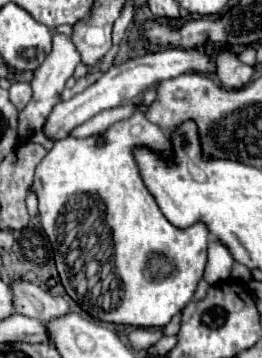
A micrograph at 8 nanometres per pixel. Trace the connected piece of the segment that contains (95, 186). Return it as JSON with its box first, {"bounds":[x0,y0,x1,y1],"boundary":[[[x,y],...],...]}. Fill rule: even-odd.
{"bounds":[31,112,209,328],"boundary":[[[135,112],[131,118],[109,126],[99,136],[83,140],[67,136],[57,140],[35,168],[31,190],[39,198],[43,230],[53,246],[53,258],[65,292],[91,318],[139,328],[163,328],[191,302],[197,290],[207,262],[209,230],[203,222],[197,222],[187,230],[175,228],[161,214],[155,198],[145,188],[131,148],[147,146],[157,154],[171,154],[171,142],[169,136],[157,124],[149,122],[143,112]],[[99,136],[105,138],[103,146],[97,146]]]}

